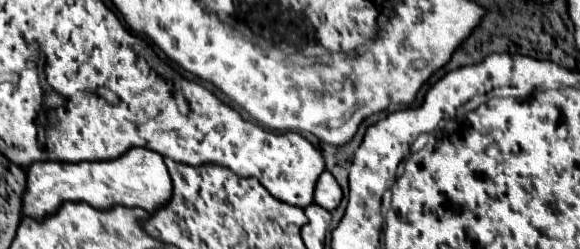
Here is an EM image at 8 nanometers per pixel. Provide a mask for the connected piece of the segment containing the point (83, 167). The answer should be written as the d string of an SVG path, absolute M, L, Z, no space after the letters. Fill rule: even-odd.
M134 147L126 155L112 161L88 161L88 163L34 163L26 169L26 193L22 195L22 215L30 219L44 219L52 215L62 201L86 201L96 209L108 209L112 205L142 207L156 211L172 197L172 179L164 165L162 155Z

